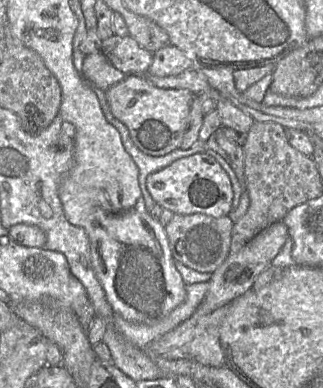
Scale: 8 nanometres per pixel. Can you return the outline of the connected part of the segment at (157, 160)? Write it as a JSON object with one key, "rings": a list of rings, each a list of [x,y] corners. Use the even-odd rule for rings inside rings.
{"rings":[[[89,83],[89,87],[95,92],[106,120],[118,130],[124,149],[132,157],[133,161],[139,169],[139,186],[144,198],[146,210],[149,212],[152,210],[155,201],[151,197],[146,187],[147,176],[153,172],[165,168],[175,160],[182,157],[186,157],[195,153],[206,153],[205,144],[198,141],[188,149],[177,148],[163,156],[148,155],[137,148],[130,137],[127,127],[113,116],[107,101],[105,91],[97,88],[92,83]]]}

